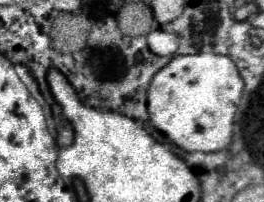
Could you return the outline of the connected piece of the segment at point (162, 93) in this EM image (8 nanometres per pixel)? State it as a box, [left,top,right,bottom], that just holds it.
[147,53,245,151]

